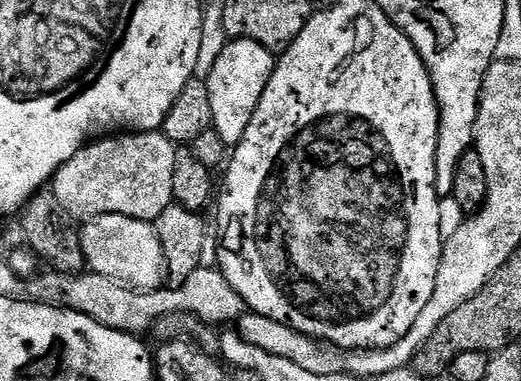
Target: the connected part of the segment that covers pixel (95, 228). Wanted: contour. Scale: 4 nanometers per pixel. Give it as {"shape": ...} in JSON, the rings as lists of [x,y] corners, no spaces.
{"shape":[[[120,214],[93,216],[79,229],[84,263],[91,271],[142,292],[155,292],[165,283],[164,255],[155,223]]]}

